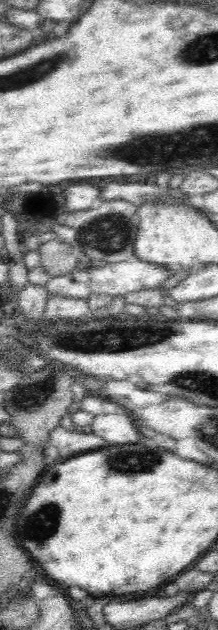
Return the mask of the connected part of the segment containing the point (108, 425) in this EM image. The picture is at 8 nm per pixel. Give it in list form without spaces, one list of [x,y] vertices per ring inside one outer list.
[[[121,411],[107,415],[98,415],[86,428],[87,431],[101,437],[108,446],[137,444],[139,432],[129,415],[119,415]]]

